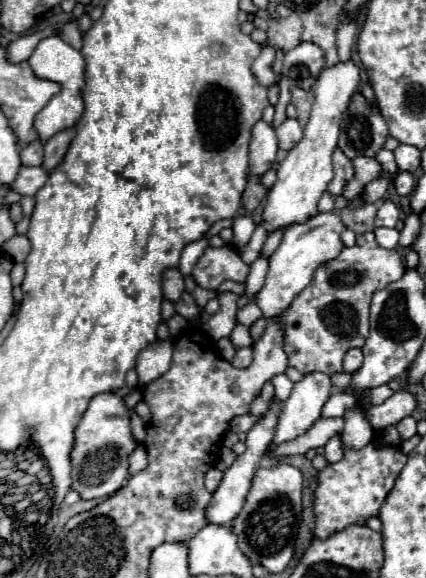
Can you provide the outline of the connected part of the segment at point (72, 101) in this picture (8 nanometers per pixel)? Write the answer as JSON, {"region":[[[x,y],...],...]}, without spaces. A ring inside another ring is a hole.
{"region":[[[50,36],[50,38],[44,38],[34,54],[28,58],[28,64],[30,68],[34,70],[34,74],[38,78],[44,78],[44,80],[52,80],[56,84],[60,84],[60,92],[36,114],[34,118],[34,128],[40,136],[40,140],[48,140],[52,138],[56,132],[64,130],[64,128],[70,128],[74,126],[82,112],[84,112],[84,100],[82,100],[82,90],[84,90],[84,58],[80,54],[80,50],[72,48],[70,44],[66,44],[60,36]]]}

